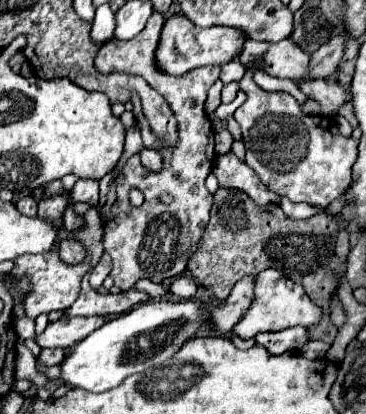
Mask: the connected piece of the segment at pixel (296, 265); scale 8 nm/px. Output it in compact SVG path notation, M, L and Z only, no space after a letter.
M218 187L214 193L210 223L198 241L198 249L188 259L186 273L208 287L218 297L218 301L224 301L238 279L272 267L286 277L292 277L292 281L304 285L312 301L324 309L324 321L316 327L308 327L308 331L310 339L332 343L336 337L336 327L328 319L328 299L336 291L336 275L344 273L342 261L348 251L350 231L340 225L336 215L318 213L310 219L294 221L282 213L280 205L258 207L246 193L240 193L238 189Z

